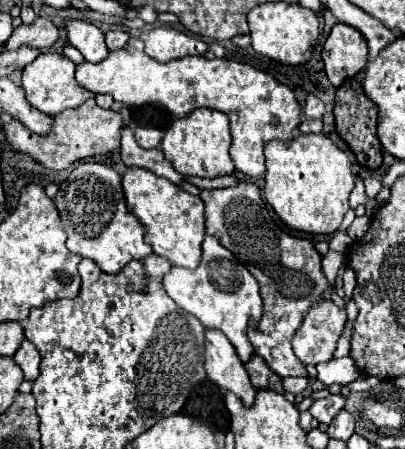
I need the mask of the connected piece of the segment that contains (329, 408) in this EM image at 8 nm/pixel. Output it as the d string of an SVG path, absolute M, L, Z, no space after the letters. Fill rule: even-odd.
M331 394L327 398L321 398L321 400L315 400L309 408L309 412L313 414L313 418L317 418L319 422L323 424L331 424L331 420L335 418L335 414L345 406L345 396L341 394Z

